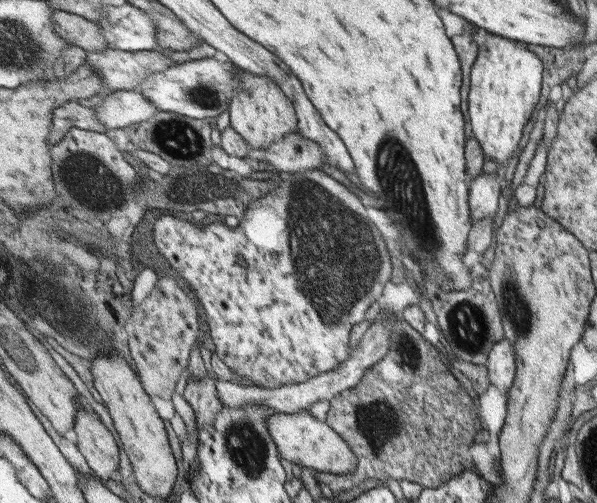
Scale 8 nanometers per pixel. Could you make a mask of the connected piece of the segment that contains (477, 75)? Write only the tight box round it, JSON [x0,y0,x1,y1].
[467,34,542,163]

